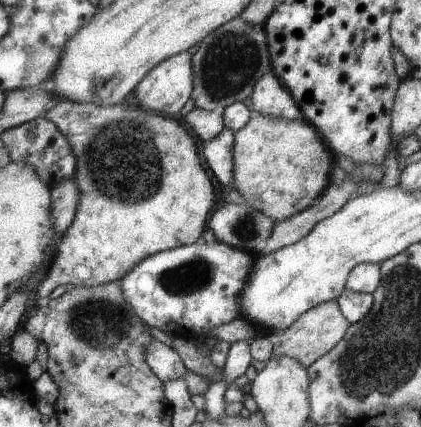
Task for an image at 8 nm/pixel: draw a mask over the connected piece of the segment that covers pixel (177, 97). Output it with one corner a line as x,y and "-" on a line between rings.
179,51
153,66
145,72
145,76
134,87
131,100
137,102
141,108
161,112
167,116
173,116
180,112
185,102
189,100
193,89
193,69
191,66
191,54
187,51

